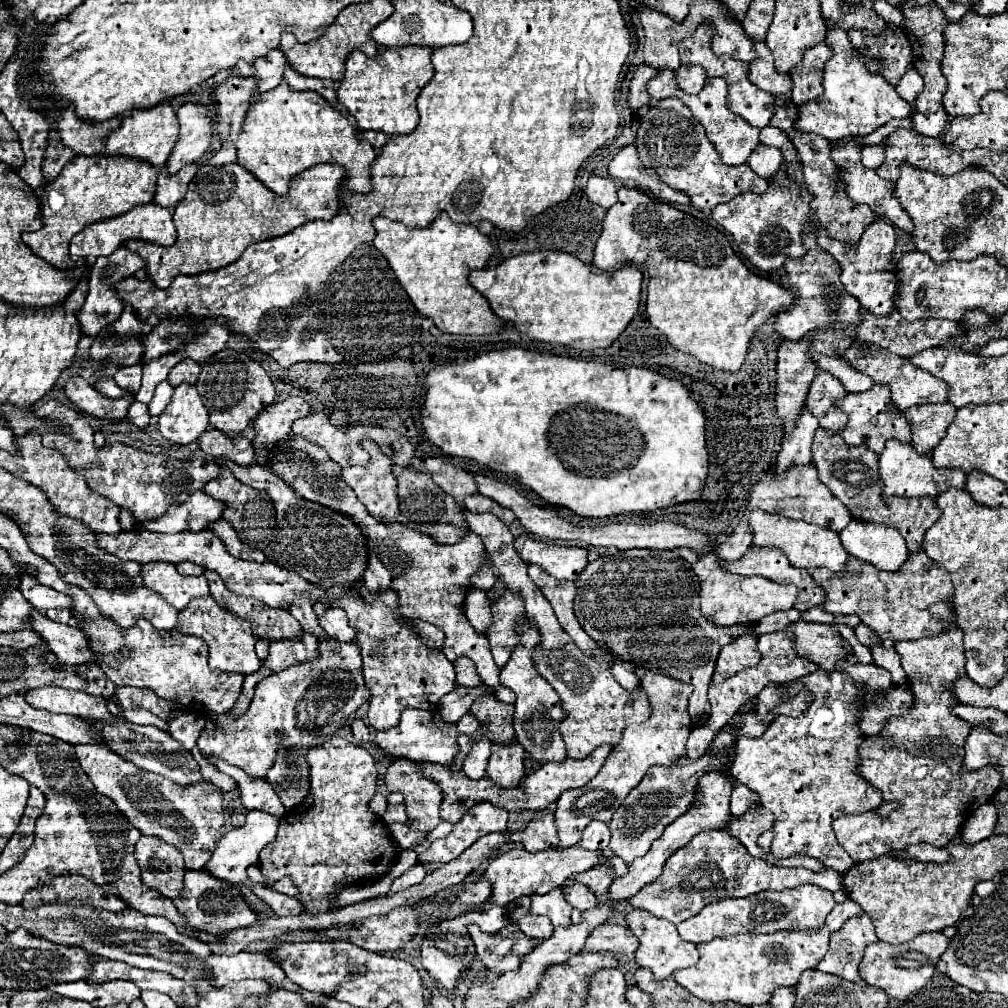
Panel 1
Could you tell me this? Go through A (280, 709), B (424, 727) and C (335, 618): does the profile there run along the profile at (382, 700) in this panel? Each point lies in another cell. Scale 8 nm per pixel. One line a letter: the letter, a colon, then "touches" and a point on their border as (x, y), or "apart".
A: touches (362, 672)
B: touches (400, 716)
C: touches (347, 620)

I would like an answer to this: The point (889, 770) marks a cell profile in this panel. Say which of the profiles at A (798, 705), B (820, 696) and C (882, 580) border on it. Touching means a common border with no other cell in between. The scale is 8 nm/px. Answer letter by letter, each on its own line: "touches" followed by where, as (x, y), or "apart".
A: apart
B: touches (835, 834)
C: touches (934, 617)

